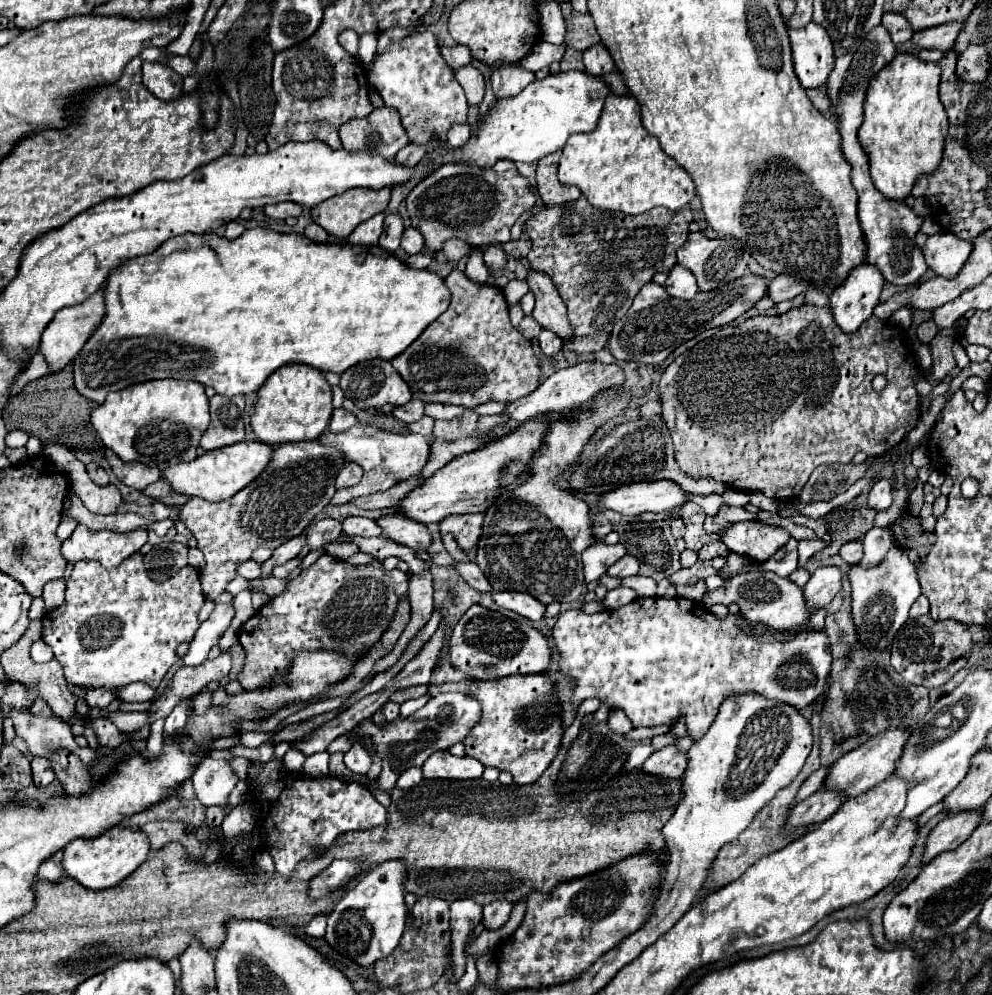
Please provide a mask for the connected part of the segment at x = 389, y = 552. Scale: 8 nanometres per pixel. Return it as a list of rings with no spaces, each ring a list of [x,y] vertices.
[[[350,537],[350,539],[352,539],[352,543],[356,543],[360,547],[362,553],[368,553],[378,561],[384,561],[386,557],[398,557],[398,559],[406,561],[412,573],[420,573],[424,569],[424,565],[426,565],[424,561],[420,561],[416,557],[414,551],[410,551],[410,547],[400,545],[396,541],[390,541],[390,539],[384,539],[384,537],[370,537],[370,539]]]

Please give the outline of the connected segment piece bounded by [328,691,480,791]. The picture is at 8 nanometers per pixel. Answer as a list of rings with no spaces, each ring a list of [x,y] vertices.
[[[446,691],[446,693],[438,693],[436,697],[432,697],[422,709],[418,709],[410,717],[398,717],[386,725],[374,725],[370,719],[360,721],[354,727],[356,739],[352,739],[352,731],[344,733],[342,737],[336,737],[328,745],[328,753],[336,753],[336,751],[346,753],[356,741],[370,739],[374,753],[378,753],[378,757],[382,759],[382,773],[376,781],[370,781],[370,783],[378,785],[384,791],[390,791],[396,785],[400,773],[404,773],[408,767],[414,767],[414,765],[420,767],[432,753],[444,751],[450,745],[464,741],[464,737],[468,735],[468,731],[478,719],[480,719],[480,703],[476,699],[466,697],[464,693]]]

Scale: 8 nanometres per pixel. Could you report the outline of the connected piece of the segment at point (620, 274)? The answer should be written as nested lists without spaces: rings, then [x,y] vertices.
[[[580,197],[574,203],[544,207],[524,223],[524,231],[532,241],[532,249],[528,259],[532,269],[550,275],[556,285],[564,305],[568,307],[568,319],[576,331],[576,337],[564,345],[564,349],[576,353],[596,353],[606,347],[610,331],[614,327],[616,315],[624,315],[642,285],[652,281],[652,277],[660,271],[670,271],[676,265],[674,253],[688,237],[688,225],[692,221],[692,209],[686,205],[682,213],[670,213],[670,209],[650,209],[650,213],[642,215],[626,215],[614,211],[594,209],[586,197]]]

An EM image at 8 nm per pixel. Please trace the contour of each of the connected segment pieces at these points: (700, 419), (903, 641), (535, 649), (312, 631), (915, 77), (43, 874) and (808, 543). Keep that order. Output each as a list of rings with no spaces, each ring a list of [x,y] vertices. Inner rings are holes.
[[[802,305],[794,307],[788,313],[782,315],[768,315],[768,317],[754,317],[750,319],[750,331],[748,327],[724,327],[716,335],[700,341],[694,349],[686,351],[684,355],[676,357],[668,369],[664,371],[660,379],[660,399],[662,399],[662,415],[666,419],[666,425],[670,429],[676,461],[684,473],[690,473],[692,477],[700,479],[714,479],[722,481],[728,487],[736,487],[740,481],[740,489],[748,493],[764,493],[766,497],[774,497],[784,503],[792,503],[800,497],[802,487],[806,485],[810,473],[824,463],[850,463],[852,457],[858,451],[864,451],[868,457],[880,457],[886,455],[892,447],[896,447],[918,423],[920,419],[920,395],[916,391],[916,379],[922,375],[916,357],[910,349],[906,329],[898,327],[892,321],[882,321],[878,317],[866,319],[856,333],[842,333],[842,329],[836,325],[832,311],[828,307],[816,307],[816,305]],[[876,375],[886,377],[886,387],[882,391],[874,391],[872,379]]]
[[[922,615],[922,617],[914,617],[908,619],[906,625],[896,633],[894,643],[892,643],[892,667],[912,685],[922,685],[926,689],[934,689],[944,685],[946,681],[952,679],[954,673],[958,673],[962,667],[966,667],[968,657],[972,651],[972,633],[968,631],[968,627],[960,621],[954,619],[932,619],[930,615]]]
[[[472,605],[458,621],[450,637],[454,669],[476,679],[498,679],[510,673],[544,673],[550,667],[552,649],[548,639],[530,623],[514,621],[498,611]]]
[[[322,555],[314,565],[304,569],[296,579],[288,583],[284,593],[270,599],[262,609],[258,609],[246,625],[240,629],[240,643],[246,651],[246,663],[238,673],[240,685],[254,689],[288,667],[288,661],[298,649],[334,649],[334,651],[360,651],[372,647],[384,631],[390,627],[390,621],[396,613],[396,603],[402,595],[408,593],[408,575],[400,569],[386,571],[380,563],[370,565],[346,565],[340,559]]]
[[[898,53],[894,61],[890,61],[890,65],[886,65],[886,69],[882,69],[868,85],[864,99],[864,121],[860,125],[858,139],[868,155],[872,181],[876,189],[888,199],[904,201],[910,195],[914,181],[924,173],[932,173],[942,159],[944,139],[948,133],[948,117],[938,97],[938,83],[940,67],[936,63],[926,63],[912,53]]]
[[[62,851],[56,853],[56,857],[52,857],[52,861],[46,861],[42,867],[40,867],[40,879],[50,879],[52,883],[58,883],[60,879],[66,879],[66,873],[62,869]]]
[[[822,539],[800,540],[798,544],[798,568],[803,568],[806,562],[818,551],[828,546]]]

